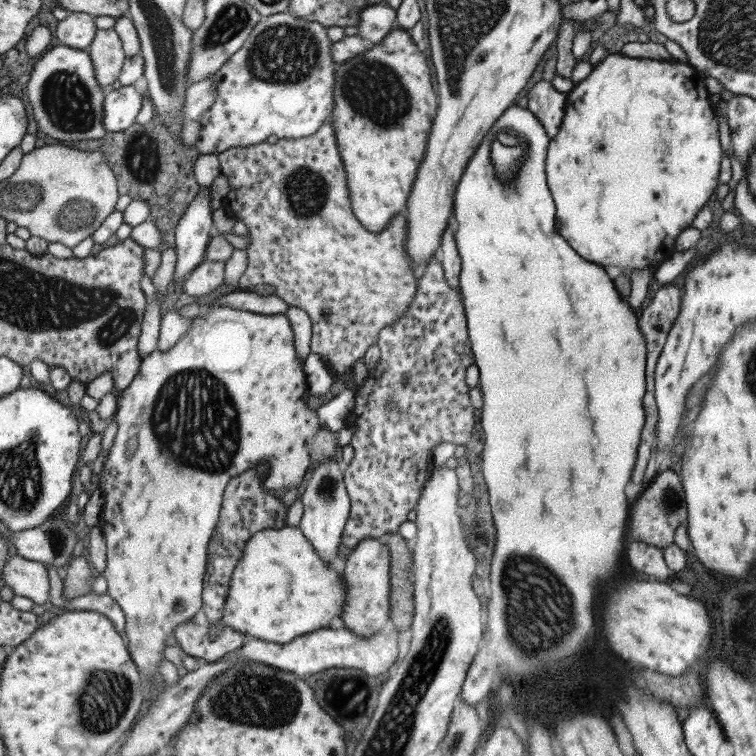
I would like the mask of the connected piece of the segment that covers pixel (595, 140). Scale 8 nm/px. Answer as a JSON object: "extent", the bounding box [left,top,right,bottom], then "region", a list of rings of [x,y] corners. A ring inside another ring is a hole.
{"extent":[546,53,724,275],"region":[[[609,53],[601,60],[591,73],[579,83],[575,83],[567,95],[567,103],[560,132],[550,140],[546,158],[547,184],[556,207],[558,232],[564,240],[586,261],[602,265],[602,267],[616,266],[626,275],[633,270],[657,270],[668,256],[675,252],[675,242],[682,230],[692,225],[696,214],[702,210],[718,189],[718,175],[724,151],[720,143],[719,122],[714,107],[710,101],[710,92],[704,85],[705,77],[701,72],[688,63],[652,60],[651,58],[632,58],[620,53]]]}

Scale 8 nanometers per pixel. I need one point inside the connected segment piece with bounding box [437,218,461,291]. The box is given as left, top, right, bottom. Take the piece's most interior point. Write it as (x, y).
(448, 255)

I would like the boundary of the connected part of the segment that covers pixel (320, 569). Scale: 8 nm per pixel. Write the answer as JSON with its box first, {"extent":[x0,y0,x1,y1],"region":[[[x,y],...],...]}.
{"extent":[224,527,345,644],"region":[[[300,527],[264,529],[253,534],[245,544],[238,564],[234,567],[227,598],[224,604],[224,625],[250,635],[254,638],[269,640],[278,644],[289,643],[298,636],[329,628],[334,617],[342,620],[345,596],[345,582],[341,572],[334,569],[334,563],[323,562],[316,554],[309,540],[301,533]]]}

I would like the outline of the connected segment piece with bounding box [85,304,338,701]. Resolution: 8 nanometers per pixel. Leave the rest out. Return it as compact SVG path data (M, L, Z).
M212 305L205 306L202 308L203 315L193 320L191 327L187 330L187 333L180 339L176 341L176 344L167 351L161 350L154 350L152 353L147 355L146 357L141 358L141 363L136 373L136 376L132 379L132 382L121 391L118 392L115 388L115 384L113 383L113 374L110 371L104 371L102 374L98 375L98 378L92 380L86 385L85 392L88 393L88 396L92 396L95 400L99 402L102 400L105 394L108 392L112 392L114 397L116 397L116 405L117 411L115 412L113 418L118 423L118 431L116 437L114 439L113 445L109 451L109 454L102 466L102 473L99 479L98 488L101 492L102 498L104 499L103 504L103 511L101 520L98 526L103 530L105 533L105 541L106 541L106 548L107 548L107 565L105 571L103 572L103 577L107 580L107 593L116 601L116 603L121 607L123 614L125 615L125 628L124 628L124 636L123 639L127 642L127 648L132 652L132 660L136 667L140 668L144 672L145 675L145 682L146 682L146 695L147 701L152 699L156 696L160 687L162 687L162 683L158 678L158 668L160 668L160 662L164 662L164 657L162 655L162 650L167 646L166 641L174 636L174 628L176 626L180 626L180 624L184 624L190 620L190 618L194 618L196 612L201 610L202 608L202 593L203 593L203 580L205 572L207 571L207 562L208 562L208 545L211 541L214 528L216 528L220 509L221 509L221 502L223 501L223 494L225 493L225 488L227 487L228 481L232 478L236 478L236 475L242 474L251 468L254 468L257 464L262 464L262 462L266 462L268 464L268 470L266 470L265 481L263 482L264 486L270 490L280 490L280 491L289 491L291 488L297 488L304 480L304 476L308 474L308 469L319 466L322 464L327 458L335 458L336 456L336 447L338 442L338 434L335 432L330 432L330 430L325 429L320 423L319 418L317 415L317 410L310 408L307 403L308 397L308 390L307 384L305 379L305 372L304 372L304 358L299 358L296 354L296 347L294 344L294 333L288 320L288 317L284 314L274 314L274 315L263 315L262 313L253 313L244 309L235 309L230 308L228 305Z

